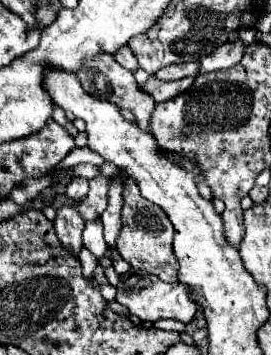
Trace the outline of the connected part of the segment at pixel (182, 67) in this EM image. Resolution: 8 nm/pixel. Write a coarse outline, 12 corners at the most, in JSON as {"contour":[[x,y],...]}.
{"contour":[[173,64],[161,68],[159,80],[179,80],[197,76],[199,64]]}

